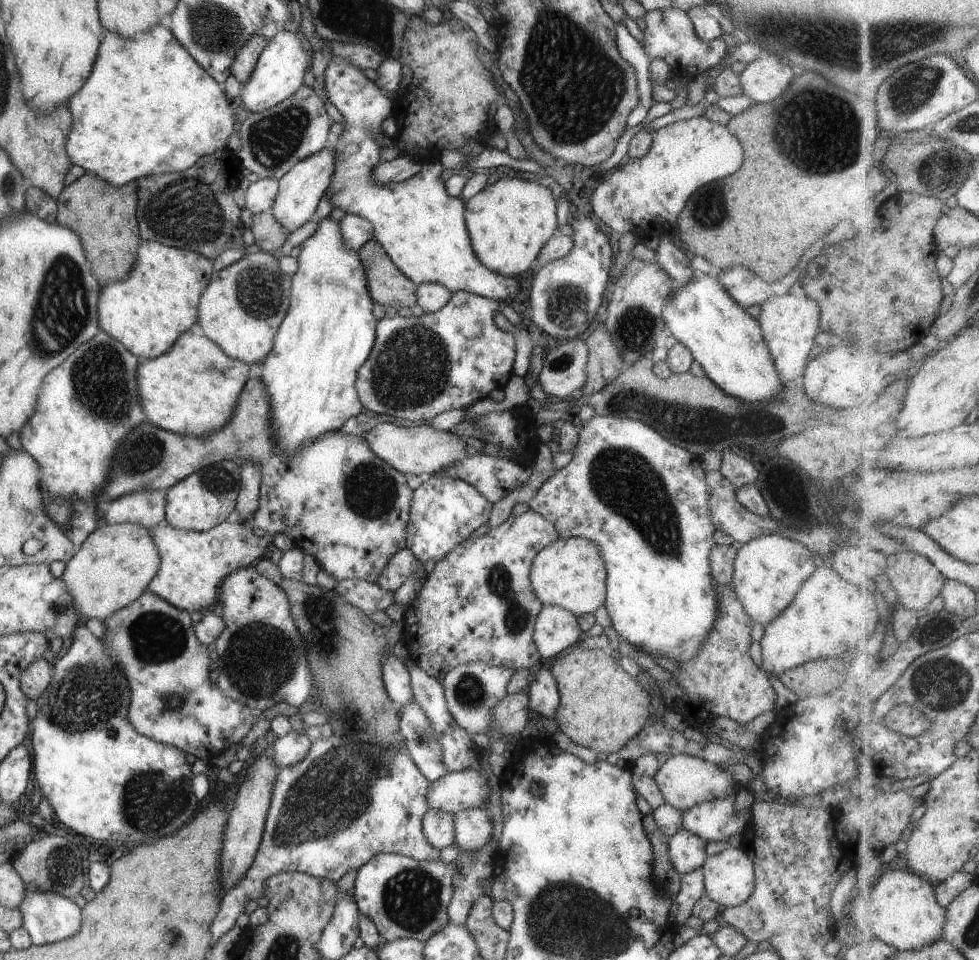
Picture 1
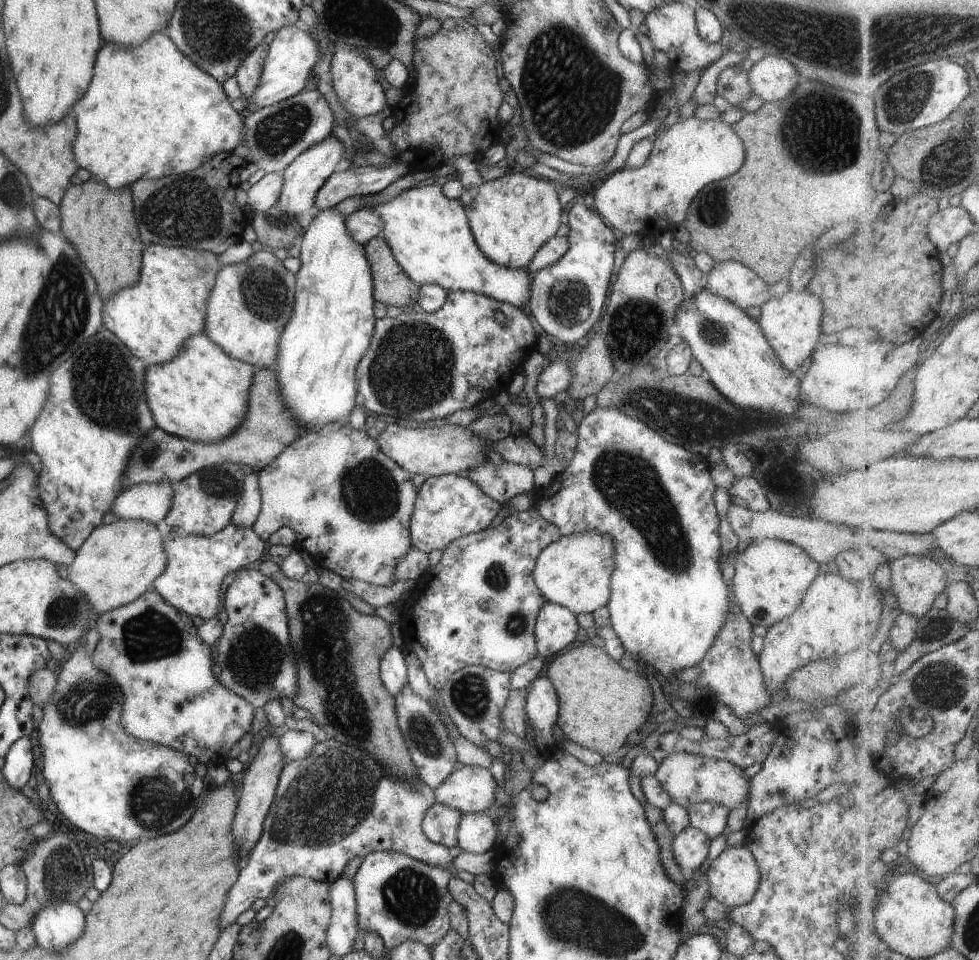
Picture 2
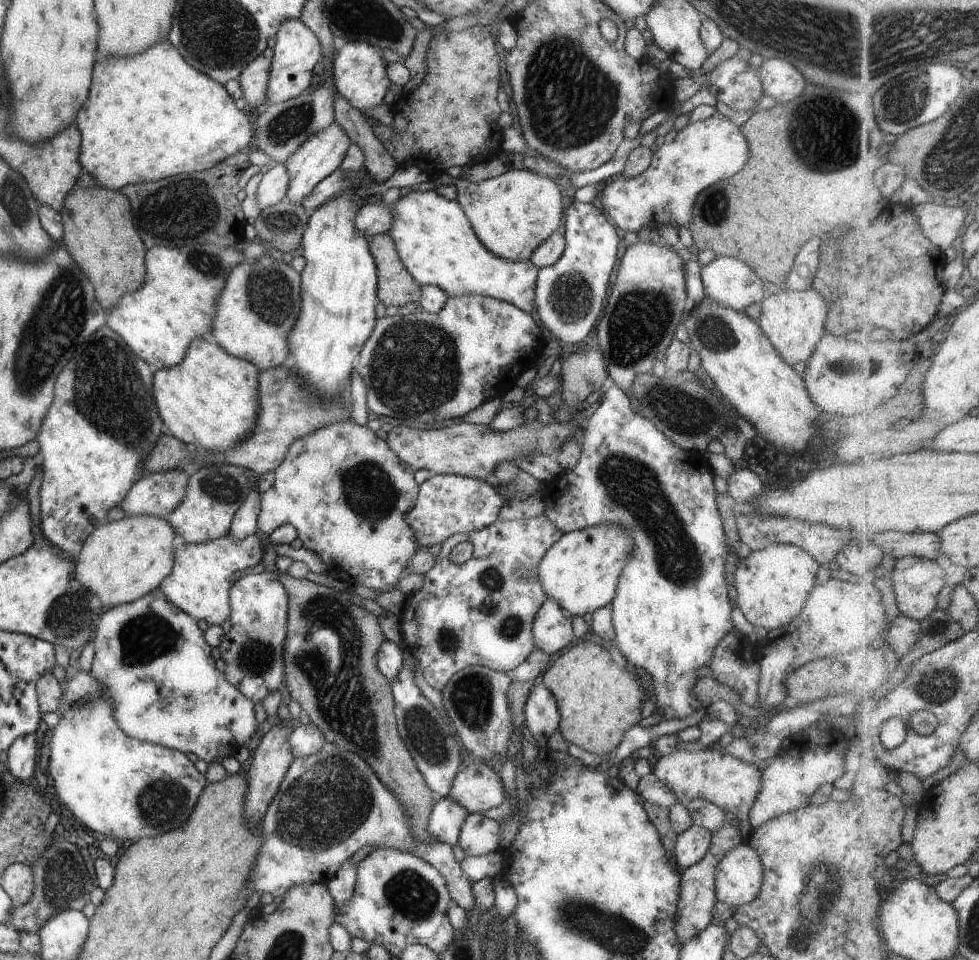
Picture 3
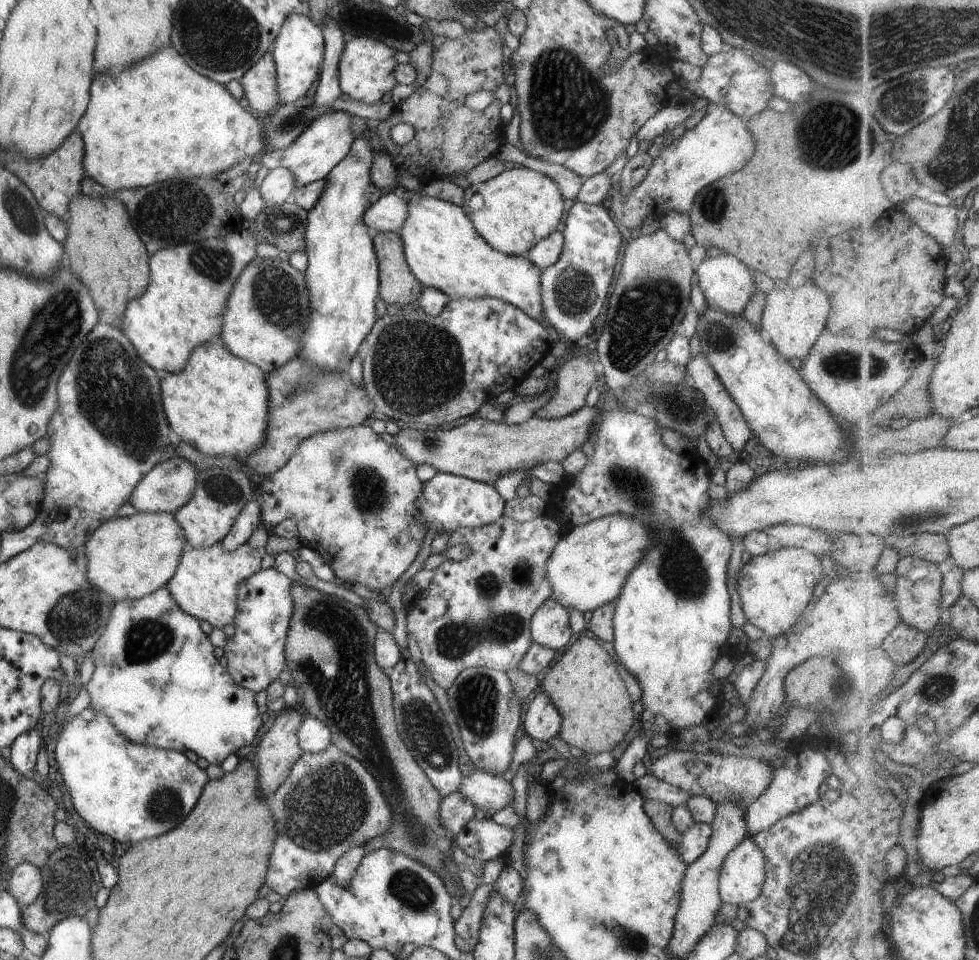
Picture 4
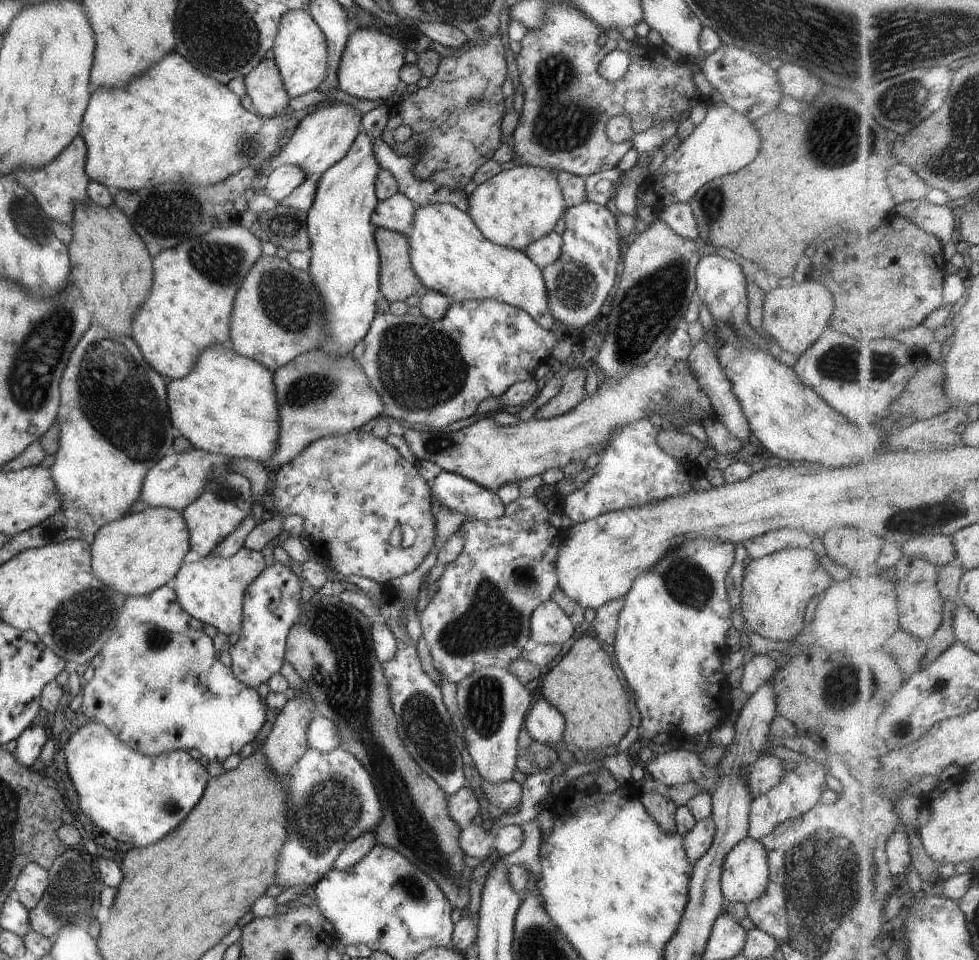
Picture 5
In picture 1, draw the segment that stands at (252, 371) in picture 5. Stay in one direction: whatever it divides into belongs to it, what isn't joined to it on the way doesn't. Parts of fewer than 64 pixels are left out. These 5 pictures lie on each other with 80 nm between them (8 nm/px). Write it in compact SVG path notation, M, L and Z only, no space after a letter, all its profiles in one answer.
M187 329L166 353L137 365L138 401L147 422L161 430L192 437L208 435L232 417L248 370L247 363L229 358L203 333Z

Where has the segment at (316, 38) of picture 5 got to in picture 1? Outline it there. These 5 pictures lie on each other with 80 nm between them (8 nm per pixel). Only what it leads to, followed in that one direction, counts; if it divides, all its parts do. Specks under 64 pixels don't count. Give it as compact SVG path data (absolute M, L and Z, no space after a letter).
M285 29L277 31L268 40L267 46L264 46L264 49L260 52L252 75L239 88L239 97L242 100L243 109L247 113L262 111L291 96L303 85L303 72L309 68L309 64L311 64L311 61L307 59L307 54L295 32Z

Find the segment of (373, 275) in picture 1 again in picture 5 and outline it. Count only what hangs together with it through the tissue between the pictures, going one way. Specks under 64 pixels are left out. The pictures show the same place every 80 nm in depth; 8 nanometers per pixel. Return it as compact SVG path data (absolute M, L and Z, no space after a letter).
M377 228L373 238L378 254L381 297L391 303L406 301L409 296L419 298L425 294L427 289L411 270L405 235Z

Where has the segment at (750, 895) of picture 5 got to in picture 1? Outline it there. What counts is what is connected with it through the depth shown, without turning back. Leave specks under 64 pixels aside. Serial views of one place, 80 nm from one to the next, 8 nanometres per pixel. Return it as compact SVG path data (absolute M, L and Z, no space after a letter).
M728 845L719 854L707 855L702 864L703 894L720 908L745 902L754 889L754 866L739 845Z

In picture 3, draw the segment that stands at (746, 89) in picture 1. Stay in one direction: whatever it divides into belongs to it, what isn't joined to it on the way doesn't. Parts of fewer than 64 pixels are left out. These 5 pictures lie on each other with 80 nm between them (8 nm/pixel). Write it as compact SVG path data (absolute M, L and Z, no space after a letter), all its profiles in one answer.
M763 60L756 73L760 78L761 94L770 96L775 102L789 102L803 90L803 76L785 60Z

